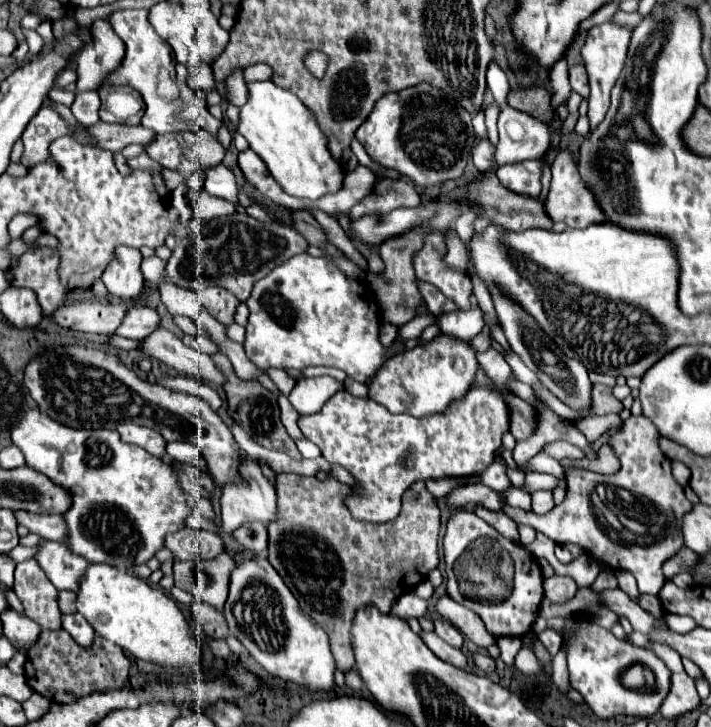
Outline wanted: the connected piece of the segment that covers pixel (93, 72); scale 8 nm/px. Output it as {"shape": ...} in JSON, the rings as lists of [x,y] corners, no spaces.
{"shape":[[[99,19],[91,27],[91,45],[77,57],[77,93],[97,91],[125,57],[125,45],[111,29],[109,21]]]}

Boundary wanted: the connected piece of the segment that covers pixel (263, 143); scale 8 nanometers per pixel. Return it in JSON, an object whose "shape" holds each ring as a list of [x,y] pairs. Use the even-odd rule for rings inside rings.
{"shape":[[[273,81],[247,83],[249,99],[241,107],[237,131],[247,139],[249,147],[265,161],[281,189],[293,197],[317,201],[327,193],[343,187],[345,171],[331,157],[327,139],[317,125],[313,113],[287,89],[277,87]]]}

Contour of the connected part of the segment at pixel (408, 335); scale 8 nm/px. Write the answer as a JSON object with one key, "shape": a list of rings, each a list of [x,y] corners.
{"shape":[[[416,316],[409,323],[399,327],[398,338],[394,340],[393,345],[397,343],[398,339],[406,341],[419,337],[426,327],[434,324],[436,324],[436,321],[431,316]]]}

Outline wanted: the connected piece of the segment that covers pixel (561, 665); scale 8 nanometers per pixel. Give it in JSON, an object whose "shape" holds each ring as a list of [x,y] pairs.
{"shape":[[[567,639],[563,641],[563,647],[561,647],[561,651],[553,657],[553,661],[551,661],[551,665],[553,665],[553,681],[557,683],[557,687],[563,691],[563,693],[567,693],[567,687],[569,687],[569,681],[567,681],[567,655],[565,655],[565,643],[567,643]]]}

